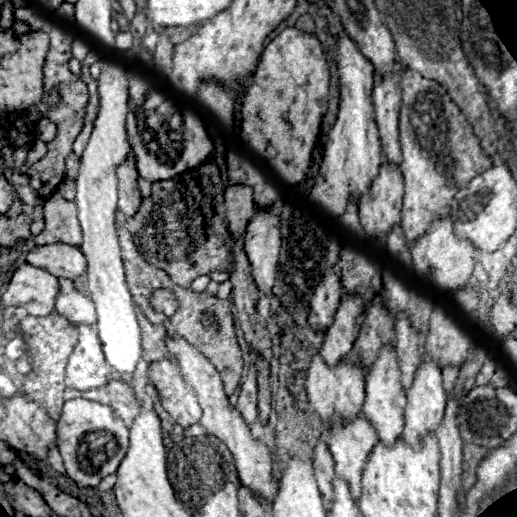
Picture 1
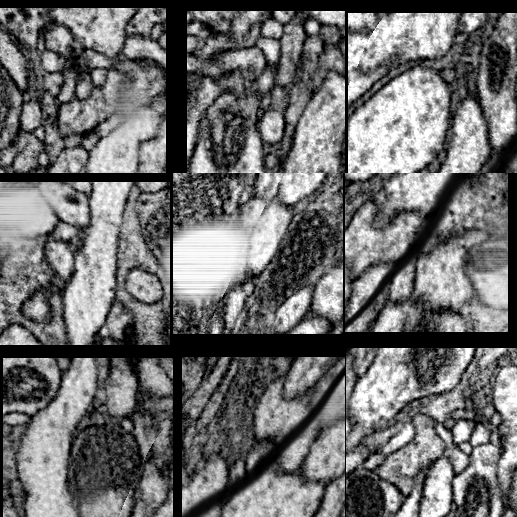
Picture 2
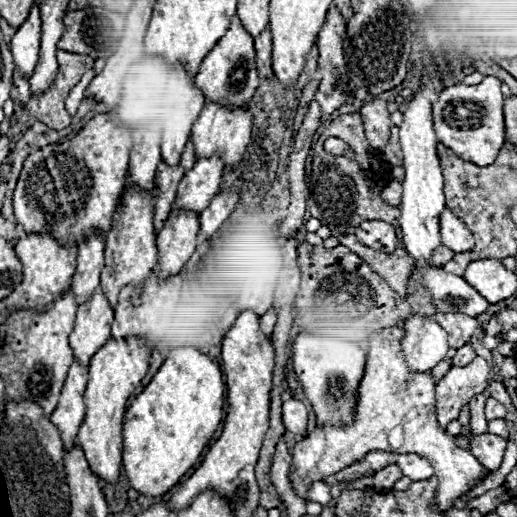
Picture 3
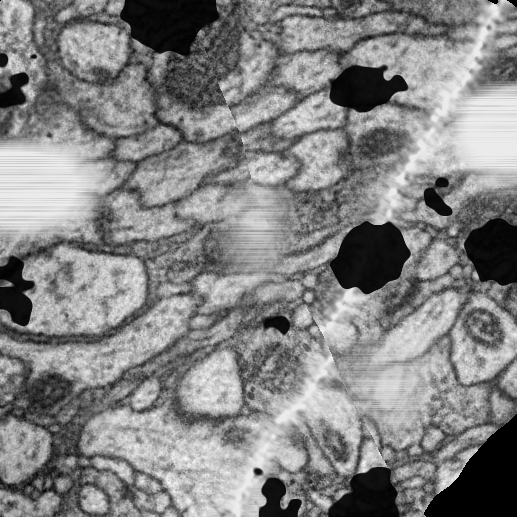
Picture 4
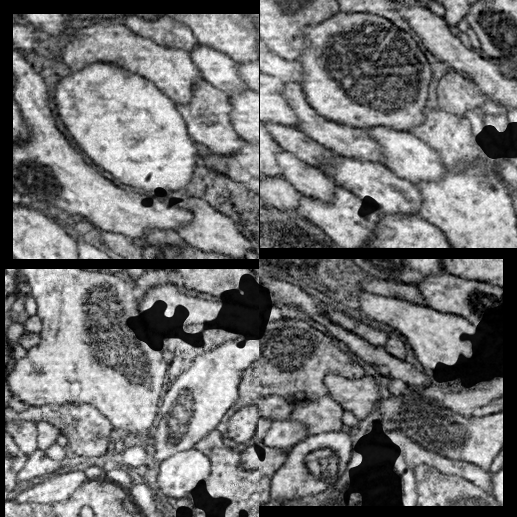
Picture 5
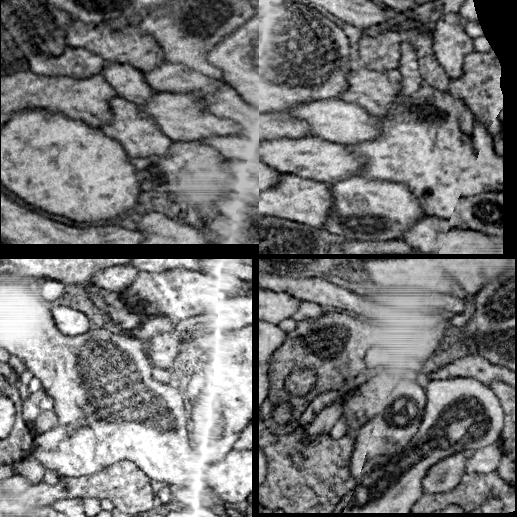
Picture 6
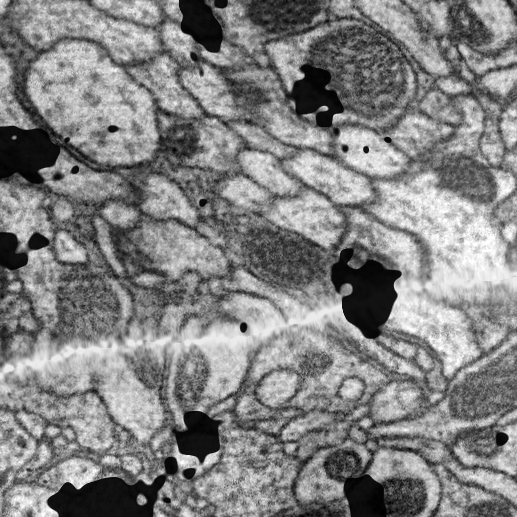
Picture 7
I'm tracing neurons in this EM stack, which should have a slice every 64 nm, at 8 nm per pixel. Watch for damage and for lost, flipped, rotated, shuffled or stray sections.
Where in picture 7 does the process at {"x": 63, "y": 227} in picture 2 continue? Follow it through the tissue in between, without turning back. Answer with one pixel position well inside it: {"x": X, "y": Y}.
{"x": 255, "y": 480}

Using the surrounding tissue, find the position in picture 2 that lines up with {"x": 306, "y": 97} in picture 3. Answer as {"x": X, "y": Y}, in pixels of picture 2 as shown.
{"x": 204, "y": 421}

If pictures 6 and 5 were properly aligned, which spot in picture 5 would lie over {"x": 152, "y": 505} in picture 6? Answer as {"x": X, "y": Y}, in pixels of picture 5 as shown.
{"x": 105, "y": 456}

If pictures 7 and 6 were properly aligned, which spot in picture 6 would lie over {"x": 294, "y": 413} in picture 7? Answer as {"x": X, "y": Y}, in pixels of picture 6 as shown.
{"x": 326, "y": 398}

